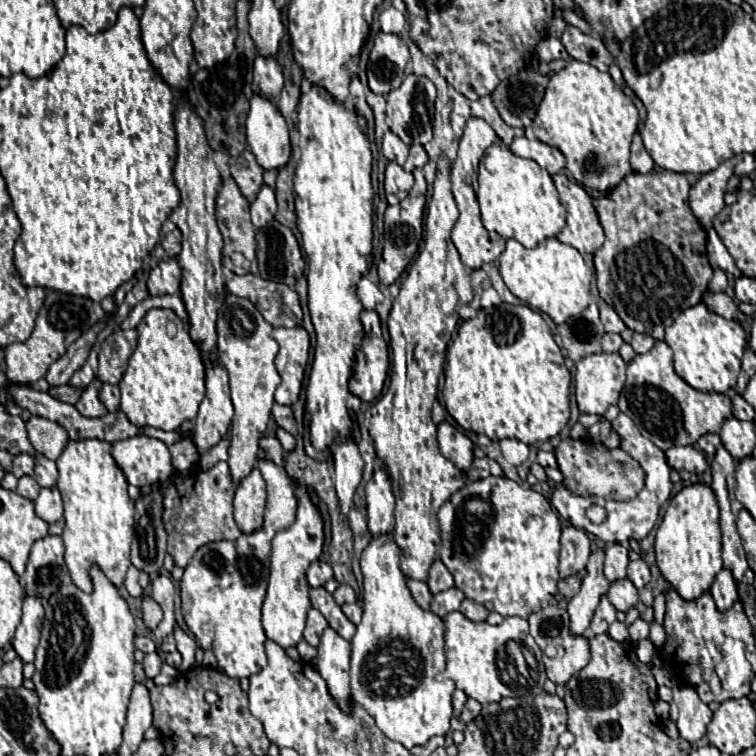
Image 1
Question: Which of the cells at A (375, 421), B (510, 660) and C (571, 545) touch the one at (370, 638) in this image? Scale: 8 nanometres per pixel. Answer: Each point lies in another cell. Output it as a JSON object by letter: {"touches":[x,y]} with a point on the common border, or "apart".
{"A":{"touches":[398,555]},"B":{"touches":[445,655]},"C":"apart"}

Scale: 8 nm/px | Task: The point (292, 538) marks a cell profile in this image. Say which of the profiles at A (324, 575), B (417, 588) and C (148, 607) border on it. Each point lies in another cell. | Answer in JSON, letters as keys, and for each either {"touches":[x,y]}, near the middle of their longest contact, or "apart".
{"A":{"touches":[306,572]},"B":"apart","C":"apart"}

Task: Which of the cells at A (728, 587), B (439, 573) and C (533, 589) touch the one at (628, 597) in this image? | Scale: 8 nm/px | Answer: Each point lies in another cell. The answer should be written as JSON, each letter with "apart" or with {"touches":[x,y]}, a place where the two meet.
{"A":"apart","B":"apart","C":"apart"}

